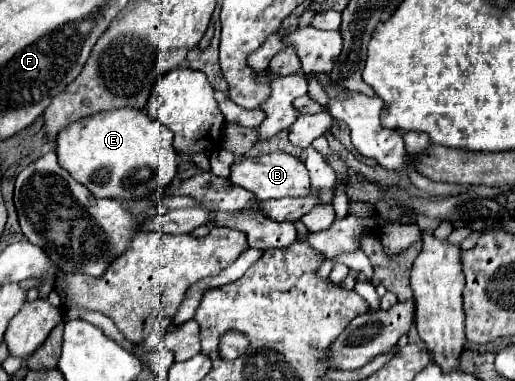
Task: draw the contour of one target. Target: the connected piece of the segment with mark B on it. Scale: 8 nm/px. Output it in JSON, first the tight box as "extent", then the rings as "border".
{"extent":[230,152,310,200],"border":[[[274,152],[256,158],[236,158],[230,166],[230,180],[236,182],[236,186],[244,186],[246,190],[254,192],[256,198],[260,200],[284,198],[284,196],[298,198],[308,194],[308,186],[310,186],[310,178],[304,162],[286,152]]]}

